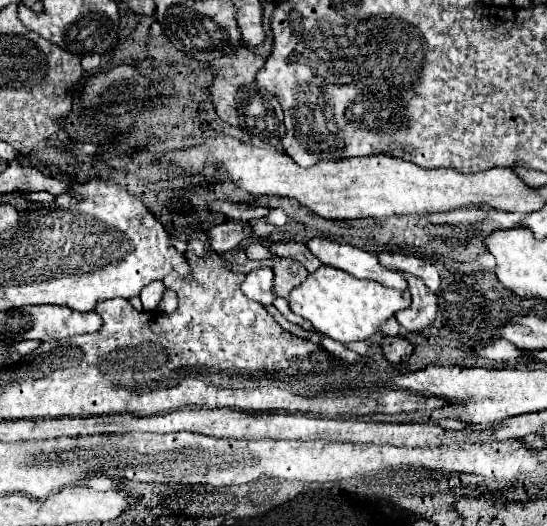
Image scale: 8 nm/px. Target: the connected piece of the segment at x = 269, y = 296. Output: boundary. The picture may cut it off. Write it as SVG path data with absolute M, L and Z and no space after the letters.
M260 268L260 270L252 270L246 280L242 282L242 292L260 304L272 304L276 300L276 294L272 290L274 286L274 276L270 268Z

